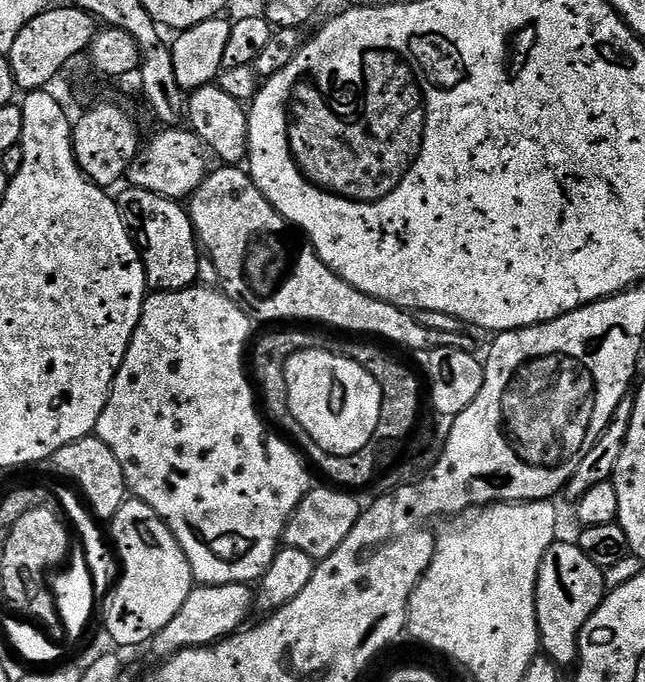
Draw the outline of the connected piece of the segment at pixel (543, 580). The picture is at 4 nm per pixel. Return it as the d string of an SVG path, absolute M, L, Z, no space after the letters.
M557 542L546 550L536 583L536 617L543 655L557 666L577 659L580 635L586 622L600 608L606 595L605 573L586 554L579 543Z

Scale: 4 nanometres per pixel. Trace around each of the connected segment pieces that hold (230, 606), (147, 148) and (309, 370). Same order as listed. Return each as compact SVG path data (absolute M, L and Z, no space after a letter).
M200 584L193 587L190 598L186 598L186 603L182 605L182 610L158 630L158 634L150 641L150 648L157 652L157 657L167 658L175 652L180 652L183 648L203 648L210 644L215 644L221 640L228 639L229 636L241 631L245 627L248 615L252 612L252 592L248 584Z
M168 126L160 131L164 132L158 133L149 144L147 141L134 158L128 168L127 183L177 202L187 201L210 171L210 164L204 161L205 146L199 136L187 127Z
M320 346L302 350L286 362L286 390L292 417L300 423L305 436L314 438L314 442L322 446L322 450L326 450L329 456L349 456L373 443L384 395L380 389L380 381L365 368L348 356L327 352Z

